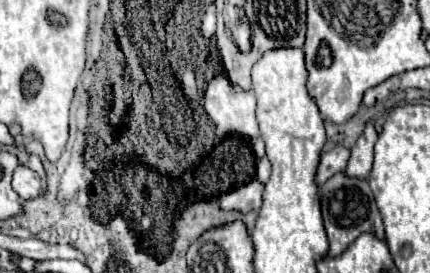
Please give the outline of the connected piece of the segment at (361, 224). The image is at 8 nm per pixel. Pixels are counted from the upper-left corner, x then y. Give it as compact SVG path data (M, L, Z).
M338 172L338 174L334 174L334 178L330 178L328 182L324 182L320 186L318 198L320 198L320 206L322 206L324 228L326 228L328 242L330 242L330 248L328 248L330 256L340 254L362 232L372 230L372 232L376 232L376 236L382 238L382 234L384 234L382 216L380 216L380 210L374 202L368 180L350 178L350 174L346 174L346 172Z

